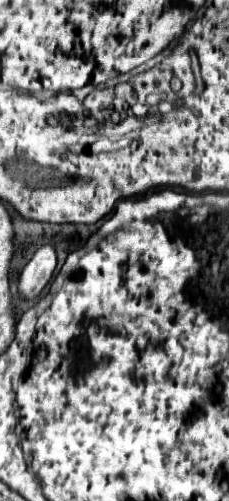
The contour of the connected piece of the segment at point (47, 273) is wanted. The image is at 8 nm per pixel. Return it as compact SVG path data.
M40 246L34 258L26 264L20 274L18 294L22 300L34 300L44 286L50 282L52 272L56 268L56 252L52 246Z

